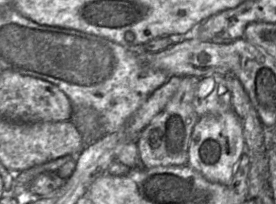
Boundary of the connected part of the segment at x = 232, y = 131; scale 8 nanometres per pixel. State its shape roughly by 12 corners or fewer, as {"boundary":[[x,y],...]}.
{"boundary":[[233,110],[199,117],[187,165],[228,185],[246,152]]}

